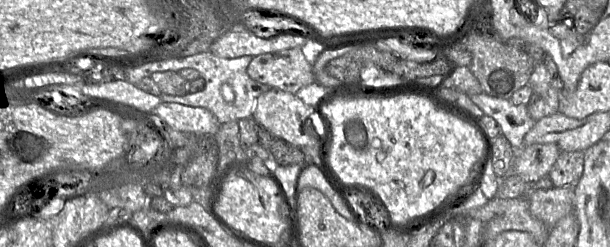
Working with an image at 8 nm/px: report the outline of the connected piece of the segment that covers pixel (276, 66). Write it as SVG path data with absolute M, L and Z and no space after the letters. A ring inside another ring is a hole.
M300 48L284 49L254 56L248 65L247 74L253 80L292 94L296 94L302 87L315 81L313 65L307 61Z

